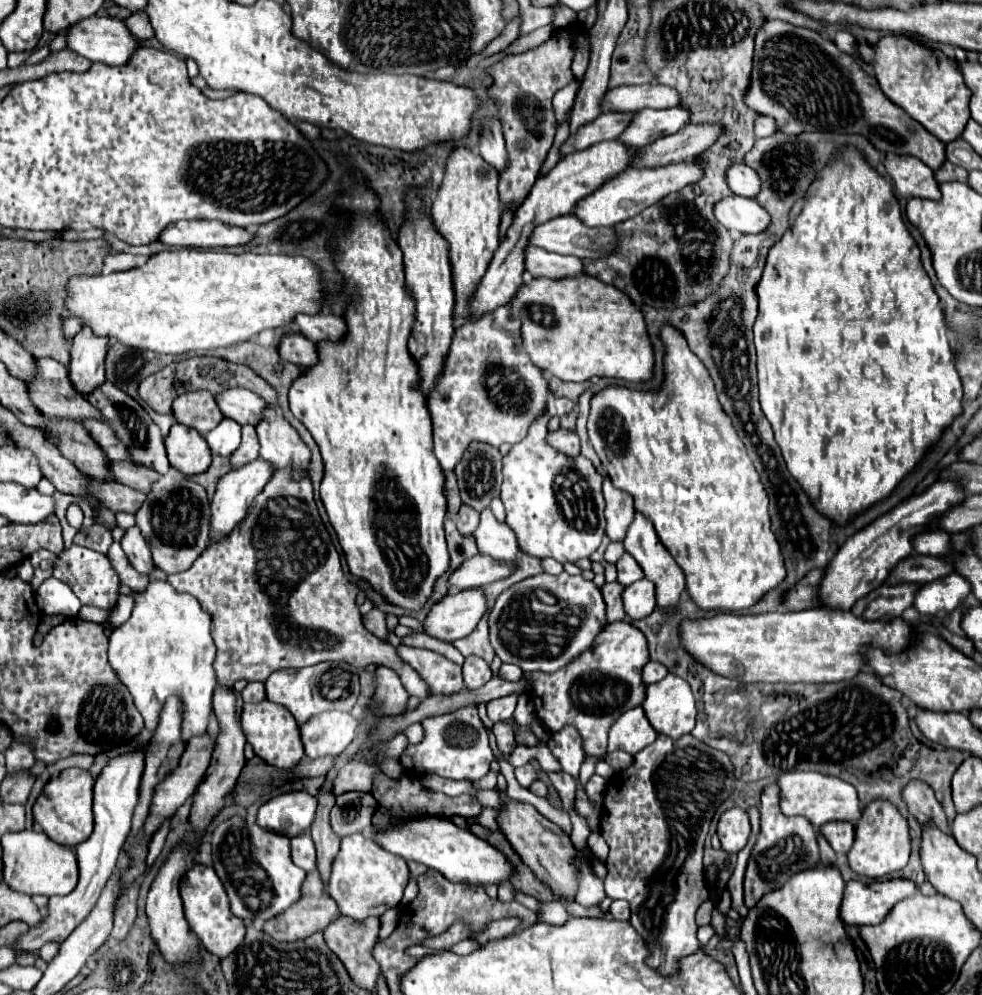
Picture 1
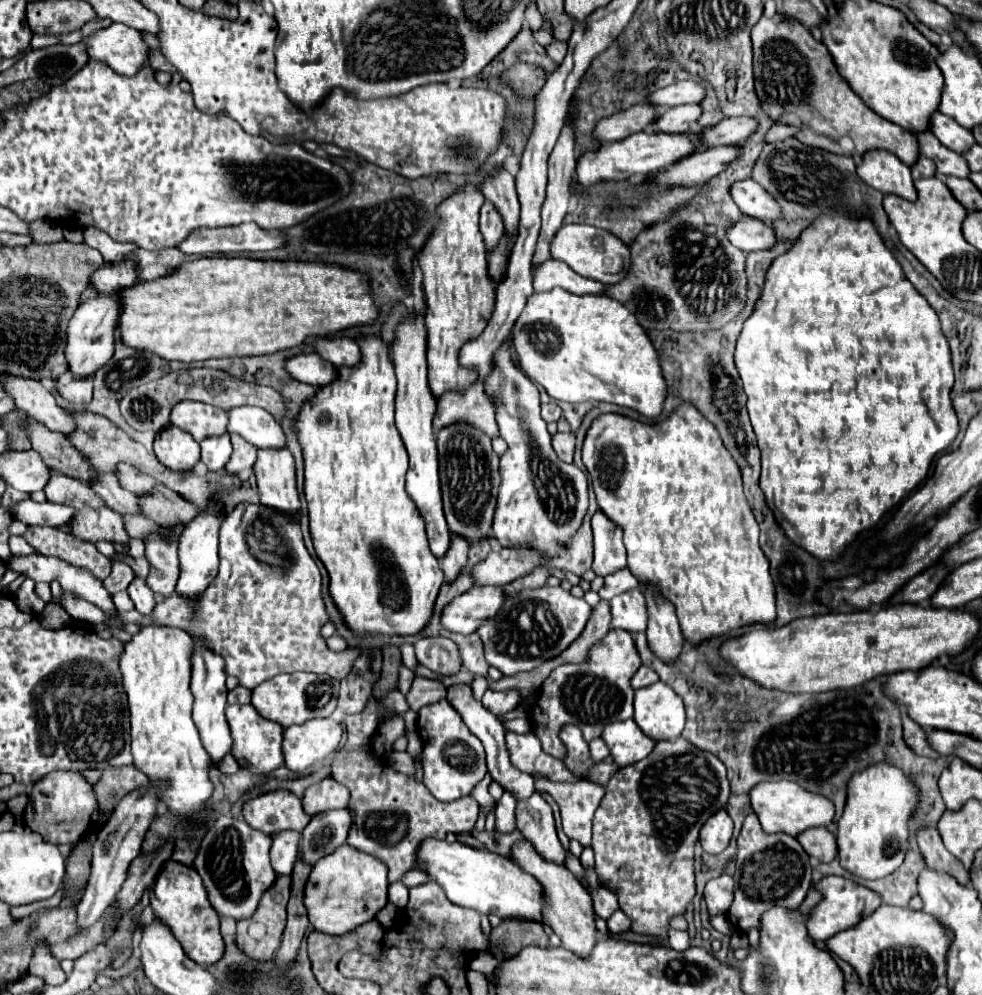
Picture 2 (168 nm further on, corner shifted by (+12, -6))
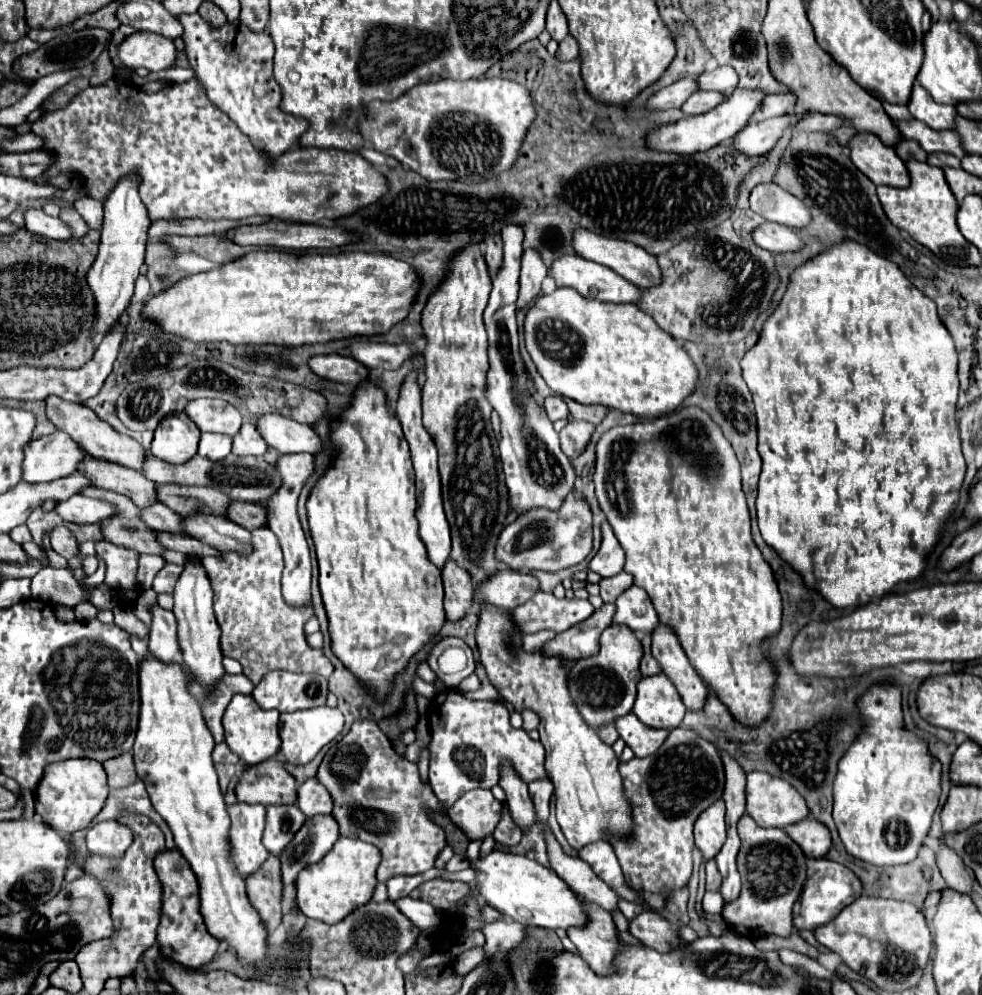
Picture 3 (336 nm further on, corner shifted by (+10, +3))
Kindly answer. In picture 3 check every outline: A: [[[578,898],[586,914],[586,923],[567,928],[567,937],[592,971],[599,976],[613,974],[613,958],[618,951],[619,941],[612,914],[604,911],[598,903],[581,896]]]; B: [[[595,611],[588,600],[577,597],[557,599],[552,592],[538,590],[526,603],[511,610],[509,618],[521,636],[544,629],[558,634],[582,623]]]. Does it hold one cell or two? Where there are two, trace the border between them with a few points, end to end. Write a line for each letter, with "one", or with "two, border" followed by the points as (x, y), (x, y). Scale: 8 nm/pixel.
A: one
B: one

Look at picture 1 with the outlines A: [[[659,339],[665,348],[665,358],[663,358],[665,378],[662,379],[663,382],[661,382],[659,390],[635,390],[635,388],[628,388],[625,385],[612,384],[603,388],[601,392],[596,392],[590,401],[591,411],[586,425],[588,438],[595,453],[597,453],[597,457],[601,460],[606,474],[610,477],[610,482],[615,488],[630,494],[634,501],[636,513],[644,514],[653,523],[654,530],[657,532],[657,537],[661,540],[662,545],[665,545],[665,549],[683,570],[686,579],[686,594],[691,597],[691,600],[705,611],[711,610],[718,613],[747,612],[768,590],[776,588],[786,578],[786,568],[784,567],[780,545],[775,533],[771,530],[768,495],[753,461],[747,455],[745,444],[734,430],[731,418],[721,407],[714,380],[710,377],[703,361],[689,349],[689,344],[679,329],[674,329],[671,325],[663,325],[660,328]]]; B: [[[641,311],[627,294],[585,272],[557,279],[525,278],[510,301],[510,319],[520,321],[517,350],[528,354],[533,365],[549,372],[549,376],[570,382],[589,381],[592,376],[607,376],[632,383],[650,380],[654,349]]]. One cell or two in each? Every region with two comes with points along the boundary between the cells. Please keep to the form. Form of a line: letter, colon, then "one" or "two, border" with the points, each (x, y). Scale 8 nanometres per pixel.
A: one
B: one

